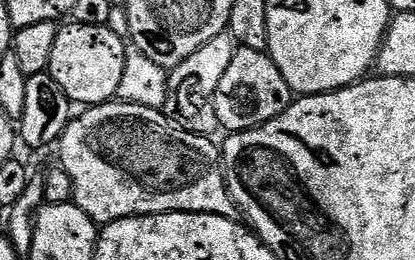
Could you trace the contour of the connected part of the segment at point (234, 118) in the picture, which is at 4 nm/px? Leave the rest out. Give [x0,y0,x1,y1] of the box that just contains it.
[211,46,295,133]

